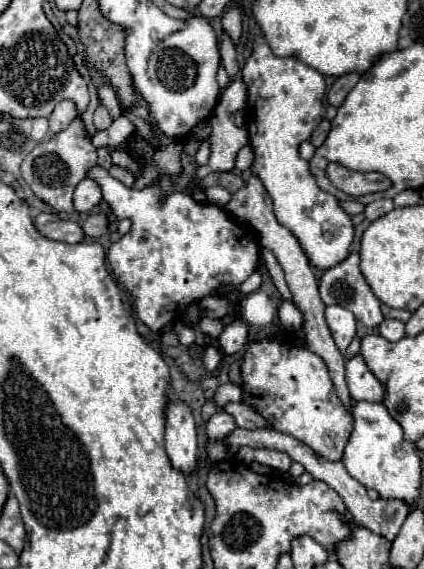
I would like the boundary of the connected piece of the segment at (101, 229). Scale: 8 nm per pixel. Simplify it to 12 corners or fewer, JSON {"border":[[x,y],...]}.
{"border":[[92,213],[82,223],[90,239],[108,231],[104,213]]}

